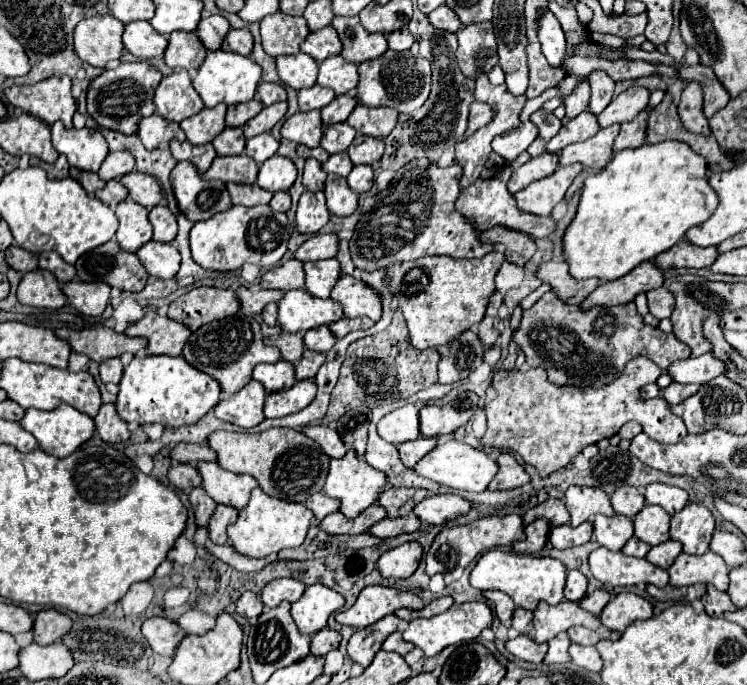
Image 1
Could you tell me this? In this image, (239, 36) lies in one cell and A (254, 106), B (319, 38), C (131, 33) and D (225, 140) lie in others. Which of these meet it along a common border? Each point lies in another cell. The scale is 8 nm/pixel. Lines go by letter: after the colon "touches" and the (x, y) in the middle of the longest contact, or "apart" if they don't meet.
A: apart
B: apart
C: apart
D: apart

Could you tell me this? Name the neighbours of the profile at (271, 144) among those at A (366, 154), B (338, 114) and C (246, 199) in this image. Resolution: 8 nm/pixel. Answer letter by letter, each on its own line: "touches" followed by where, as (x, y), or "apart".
A: apart
B: apart
C: apart

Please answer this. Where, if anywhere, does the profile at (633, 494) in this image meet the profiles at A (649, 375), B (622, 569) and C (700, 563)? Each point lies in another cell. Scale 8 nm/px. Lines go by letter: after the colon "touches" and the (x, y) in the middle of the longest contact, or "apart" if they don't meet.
A: apart
B: apart
C: apart

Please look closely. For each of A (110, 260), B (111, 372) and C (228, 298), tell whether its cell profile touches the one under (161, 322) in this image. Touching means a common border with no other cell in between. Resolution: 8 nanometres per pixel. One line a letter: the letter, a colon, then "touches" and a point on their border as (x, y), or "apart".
A: apart
B: apart
C: touches (177, 322)

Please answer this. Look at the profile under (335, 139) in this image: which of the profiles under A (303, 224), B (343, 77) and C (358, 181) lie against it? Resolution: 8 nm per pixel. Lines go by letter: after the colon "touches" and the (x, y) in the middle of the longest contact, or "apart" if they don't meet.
A: apart
B: apart
C: apart

